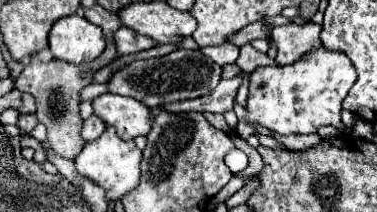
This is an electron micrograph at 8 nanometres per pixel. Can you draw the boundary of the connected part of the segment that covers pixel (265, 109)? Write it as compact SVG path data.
M320 46L308 52L304 58L290 66L260 66L250 76L250 96L246 100L246 122L238 122L238 134L248 140L250 136L260 136L258 126L268 128L278 134L314 134L322 126L336 126L342 128L340 112L342 100L346 98L348 90L356 82L354 64L344 56L344 52L330 52L328 48Z

